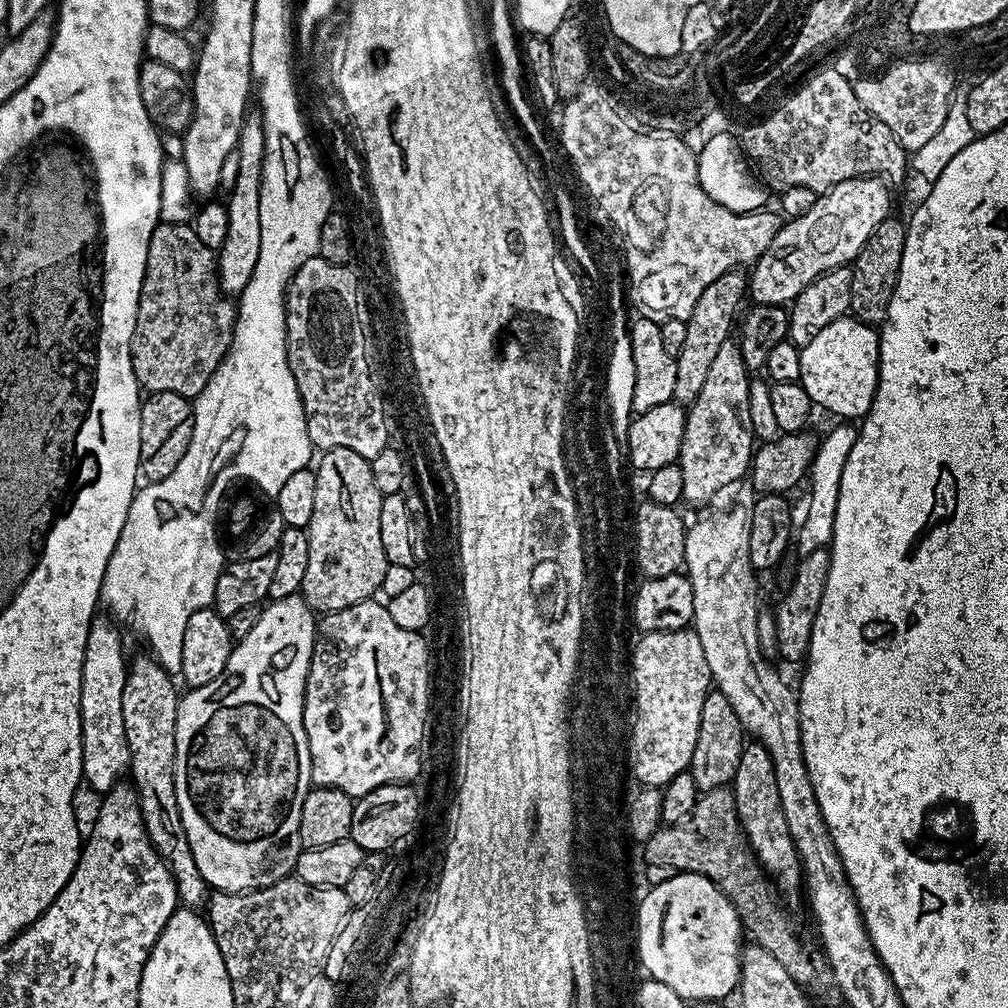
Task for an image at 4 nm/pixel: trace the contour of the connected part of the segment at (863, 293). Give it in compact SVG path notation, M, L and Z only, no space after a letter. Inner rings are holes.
M889 218L874 226L874 234L866 238L866 246L851 265L852 289L850 290L850 312L864 324L883 325L888 319L890 298L898 282L898 270L902 266L902 250L906 246L907 223L902 219Z

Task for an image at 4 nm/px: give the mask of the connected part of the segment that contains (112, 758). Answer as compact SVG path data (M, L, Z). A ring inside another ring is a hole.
M107 615L95 617L86 638L86 654L82 662L82 698L80 699L80 721L82 722L82 780L89 784L97 794L109 792L121 783L120 776L129 771L128 743L126 730L122 722L122 690L126 686L128 664L124 660L124 640L120 637L121 629Z

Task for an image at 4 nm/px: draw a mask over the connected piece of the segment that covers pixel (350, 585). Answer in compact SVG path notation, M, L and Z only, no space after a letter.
M329 448L315 465L314 514L310 514L307 526L310 542L310 566L302 578L299 595L312 607L313 613L327 614L346 610L363 600L371 600L380 592L382 578L386 578L388 559L382 550L382 534L378 534L378 514L382 511L382 497L374 486L371 463L354 454L354 450Z

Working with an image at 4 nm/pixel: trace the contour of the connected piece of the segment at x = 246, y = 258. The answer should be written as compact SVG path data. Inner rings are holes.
M252 110L245 115L242 130L238 134L235 152L238 154L238 175L234 186L227 189L226 236L218 249L218 279L220 291L229 297L239 297L246 290L246 282L250 282L250 274L254 274L254 266L258 266L258 254L262 250L262 170L266 154L266 134L264 120L259 111Z

